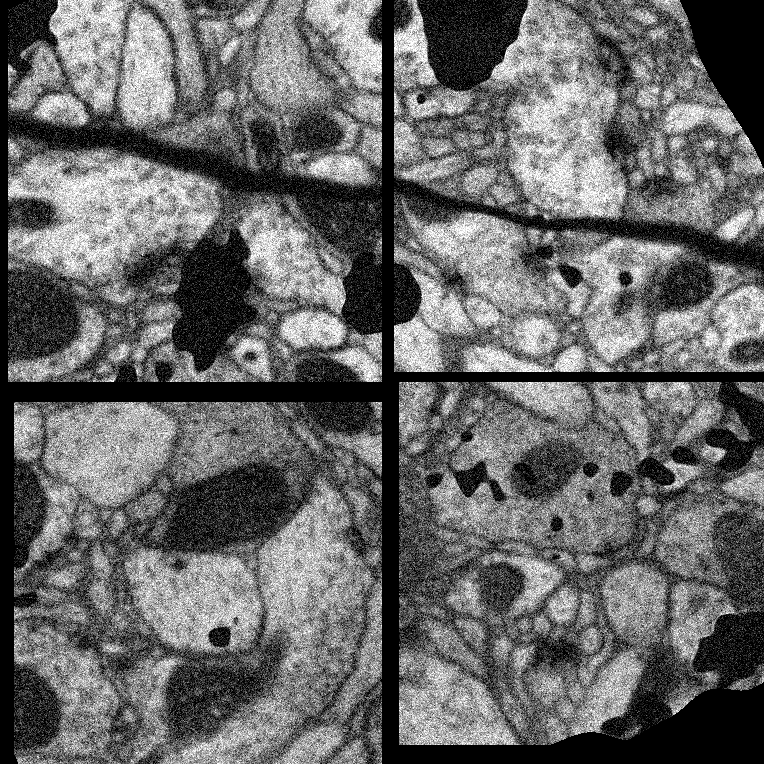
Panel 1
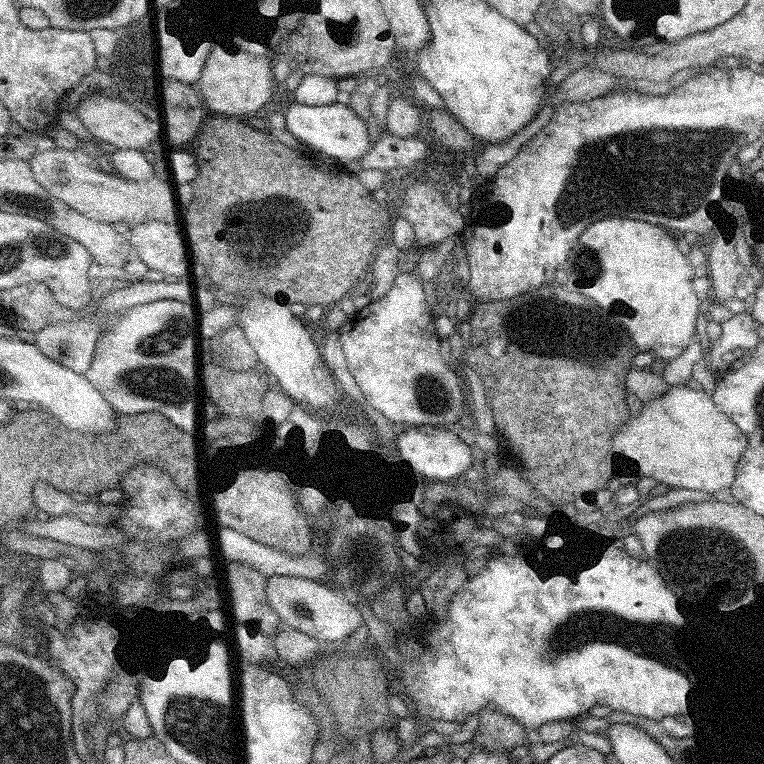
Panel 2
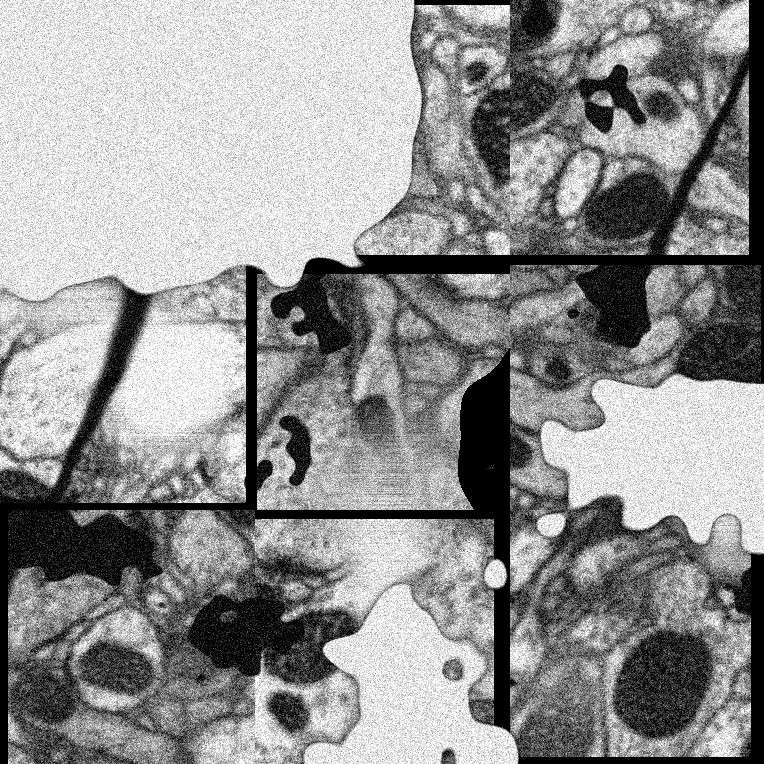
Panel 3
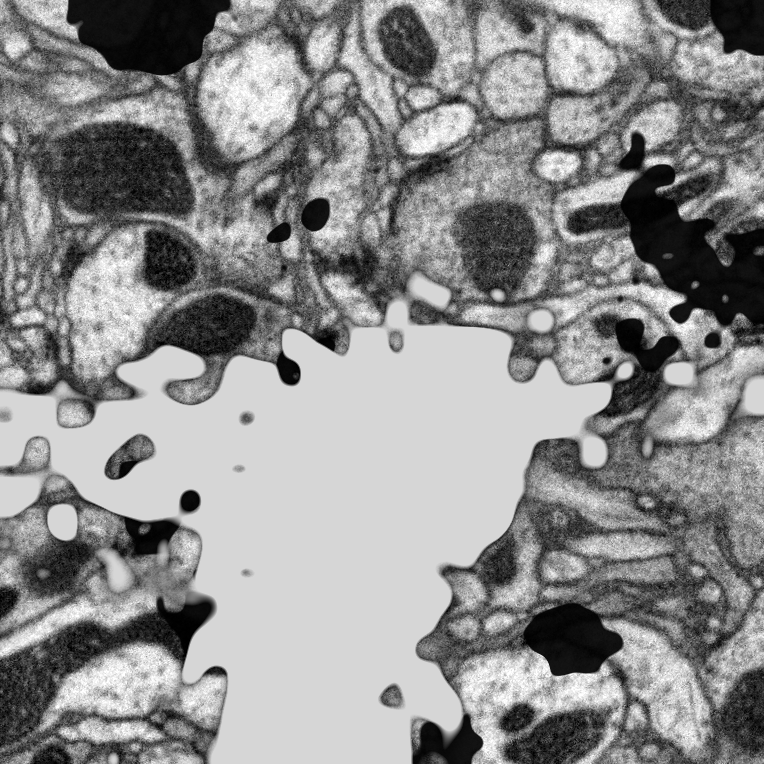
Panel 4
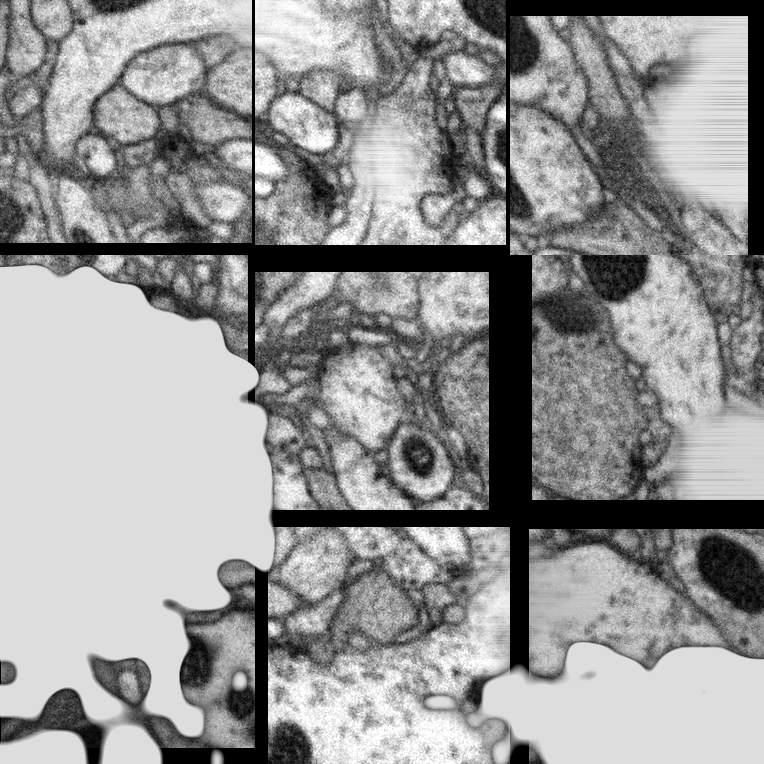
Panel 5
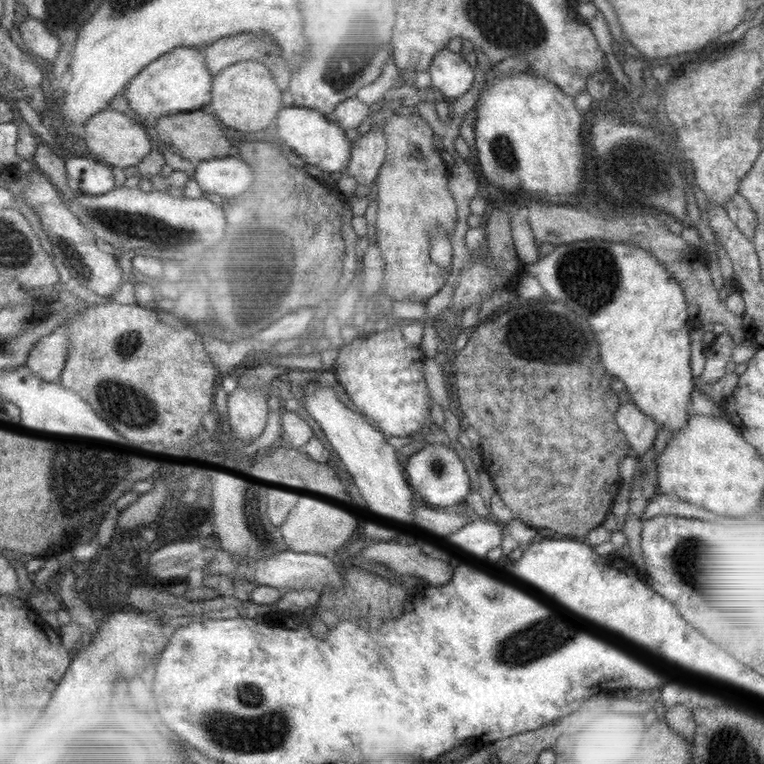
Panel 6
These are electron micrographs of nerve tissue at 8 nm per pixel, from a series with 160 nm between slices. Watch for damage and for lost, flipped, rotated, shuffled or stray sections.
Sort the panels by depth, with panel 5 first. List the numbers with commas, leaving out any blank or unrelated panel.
5, 6, 4, 2, 1, 3

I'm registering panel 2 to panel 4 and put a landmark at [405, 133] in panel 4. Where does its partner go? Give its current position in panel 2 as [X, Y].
[346, 135]

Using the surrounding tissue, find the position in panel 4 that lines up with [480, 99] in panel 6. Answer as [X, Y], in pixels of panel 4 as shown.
[280, 91]

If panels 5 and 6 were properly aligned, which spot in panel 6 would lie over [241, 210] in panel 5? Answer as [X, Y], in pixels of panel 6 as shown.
[239, 235]

